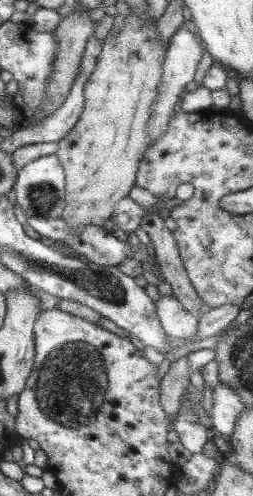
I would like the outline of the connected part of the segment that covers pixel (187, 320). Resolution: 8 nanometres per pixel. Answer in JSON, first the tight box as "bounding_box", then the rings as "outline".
{"bounding_box":[156,295,200,344],"outline":[[[174,295],[159,296],[156,311],[167,337],[191,341],[187,344],[195,342],[192,339],[197,335],[200,318],[193,312],[184,310]]]}

